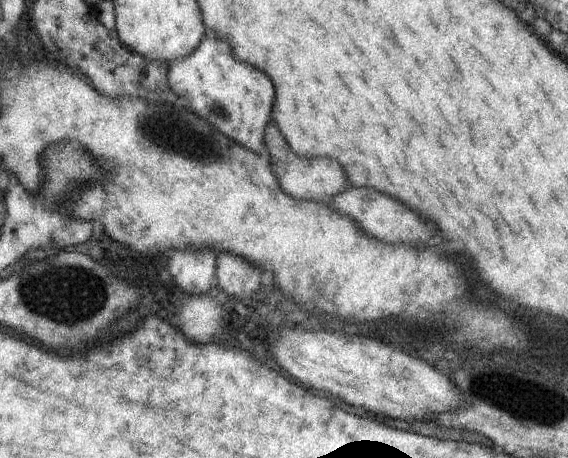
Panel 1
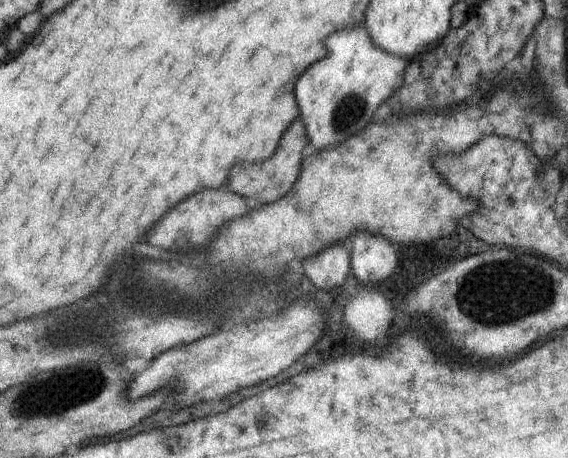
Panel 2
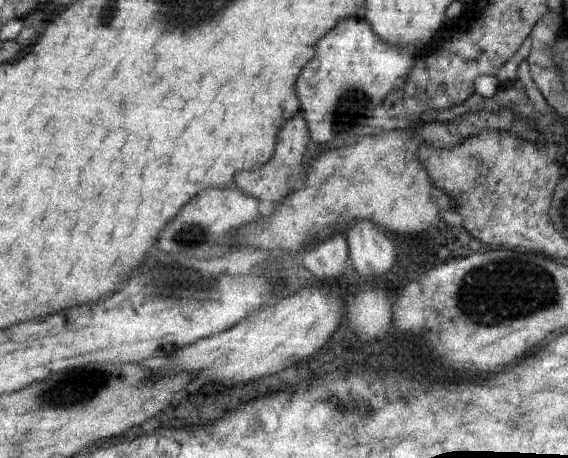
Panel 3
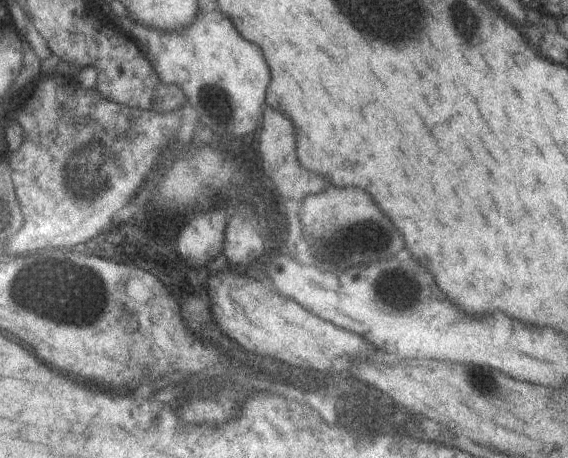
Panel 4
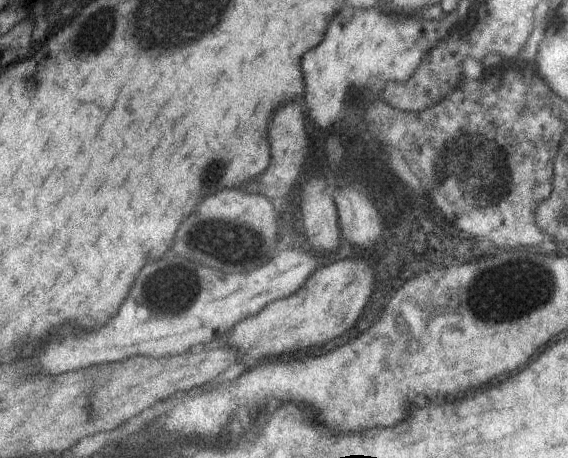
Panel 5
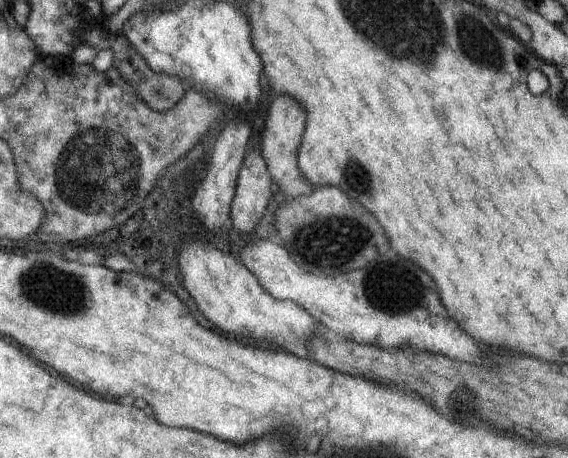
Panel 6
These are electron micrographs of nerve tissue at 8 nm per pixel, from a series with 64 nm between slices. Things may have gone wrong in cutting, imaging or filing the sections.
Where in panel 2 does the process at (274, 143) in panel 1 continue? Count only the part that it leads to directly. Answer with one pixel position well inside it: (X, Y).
(267, 181)

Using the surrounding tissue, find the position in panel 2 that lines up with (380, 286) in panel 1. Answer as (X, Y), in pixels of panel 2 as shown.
(187, 286)

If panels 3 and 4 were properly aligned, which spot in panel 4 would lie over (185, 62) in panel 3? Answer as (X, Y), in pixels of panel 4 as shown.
(382, 62)

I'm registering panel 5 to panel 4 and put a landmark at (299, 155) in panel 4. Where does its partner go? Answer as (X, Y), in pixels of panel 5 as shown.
(268, 155)

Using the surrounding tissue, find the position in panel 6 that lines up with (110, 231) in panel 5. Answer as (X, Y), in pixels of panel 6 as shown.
(457, 231)

